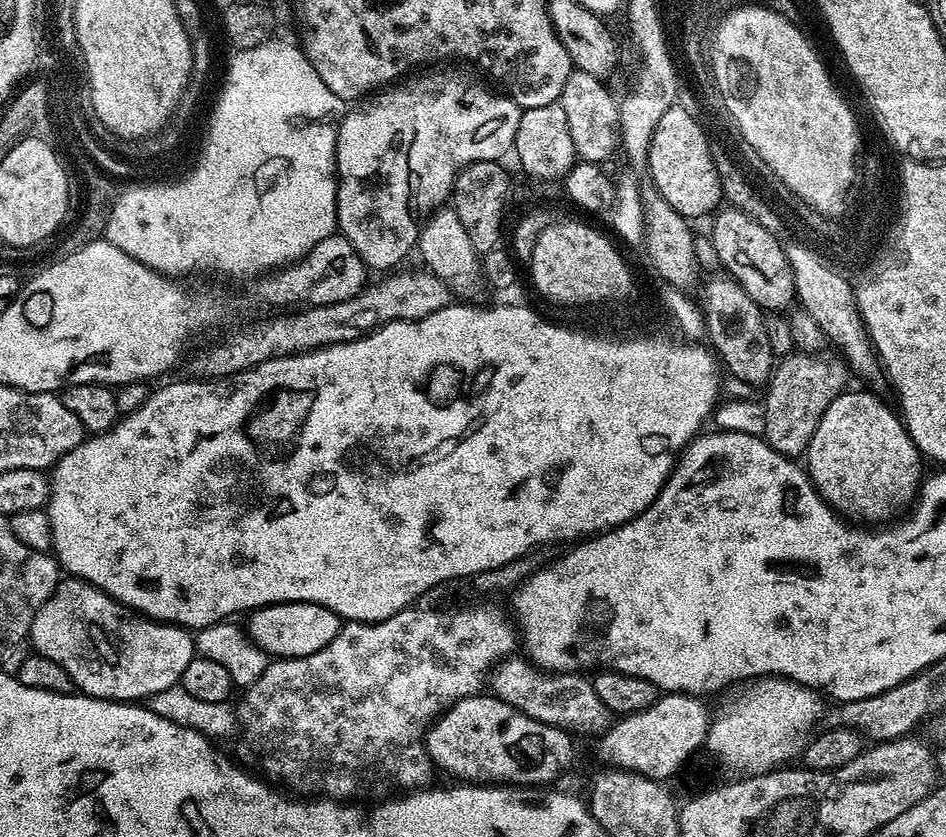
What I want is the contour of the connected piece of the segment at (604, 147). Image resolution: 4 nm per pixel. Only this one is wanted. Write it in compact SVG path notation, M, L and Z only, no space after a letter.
M574 70L570 78L566 78L566 86L562 90L559 104L562 110L566 110L566 122L570 122L570 138L574 141L574 150L581 161L589 164L603 165L604 160L608 160L612 155L617 154L620 142L620 105L617 97L612 97L604 89L605 81L594 74L586 74L579 70Z

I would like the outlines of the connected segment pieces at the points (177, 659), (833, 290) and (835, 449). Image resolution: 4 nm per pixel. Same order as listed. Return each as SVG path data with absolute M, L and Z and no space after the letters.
M75 578L61 579L54 594L40 607L32 623L30 644L39 655L63 666L83 695L117 702L144 702L162 690L179 685L186 666L190 666L192 657L197 655L189 629L141 616L100 588Z
M804 244L789 245L786 250L794 284L797 303L804 308L820 326L825 339L841 352L845 363L853 373L860 373L872 380L880 370L875 349L865 330L864 320L857 310L856 296L851 281L849 282L834 269L824 264L811 247Z
M852 391L841 392L838 398L834 398L834 402L830 402L826 414L822 414L818 430L814 430L814 438L810 438L806 471L812 477L812 485L820 497L841 517L852 522L888 522L897 515L895 512L899 508L907 509L915 501L922 483L922 457L904 428L903 419L893 409L892 413L878 397L871 396L868 392Z

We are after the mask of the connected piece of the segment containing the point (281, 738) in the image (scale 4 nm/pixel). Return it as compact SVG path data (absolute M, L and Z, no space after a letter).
M413 606L403 608L385 620L374 624L363 622L348 622L341 627L340 633L322 650L305 656L289 656L276 658L269 663L268 668L257 681L246 688L244 701L238 704L239 727L244 732L244 744L248 752L260 763L259 771L269 781L281 780L288 788L293 788L296 794L323 794L328 798L356 798L363 792L376 792L379 788L400 788L396 790L412 790L424 786L434 773L434 765L424 746L426 729L436 717L447 712L459 700L475 696L485 687L486 677L501 660L511 657L518 648L518 628L508 621L508 616L500 608L456 608L453 612L435 612L432 608Z

